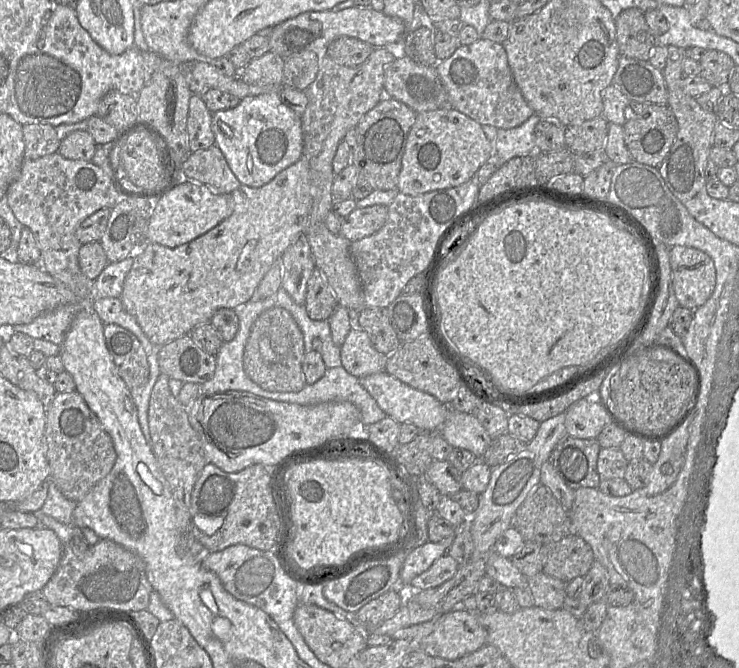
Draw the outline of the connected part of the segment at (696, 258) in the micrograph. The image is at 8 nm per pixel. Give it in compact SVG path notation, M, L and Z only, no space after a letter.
M688 246L671 247L669 260L679 306L690 310L702 306L716 285L713 260L703 251Z

